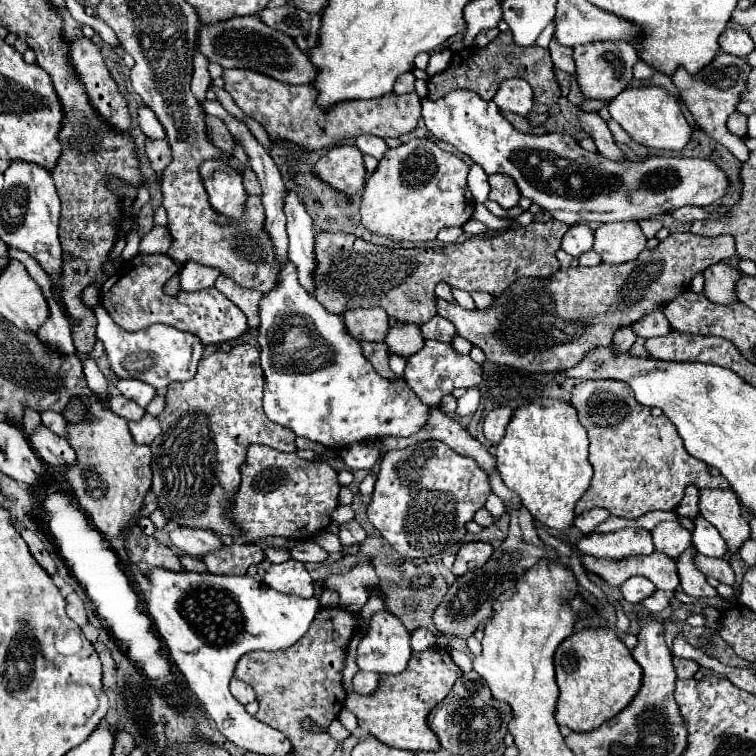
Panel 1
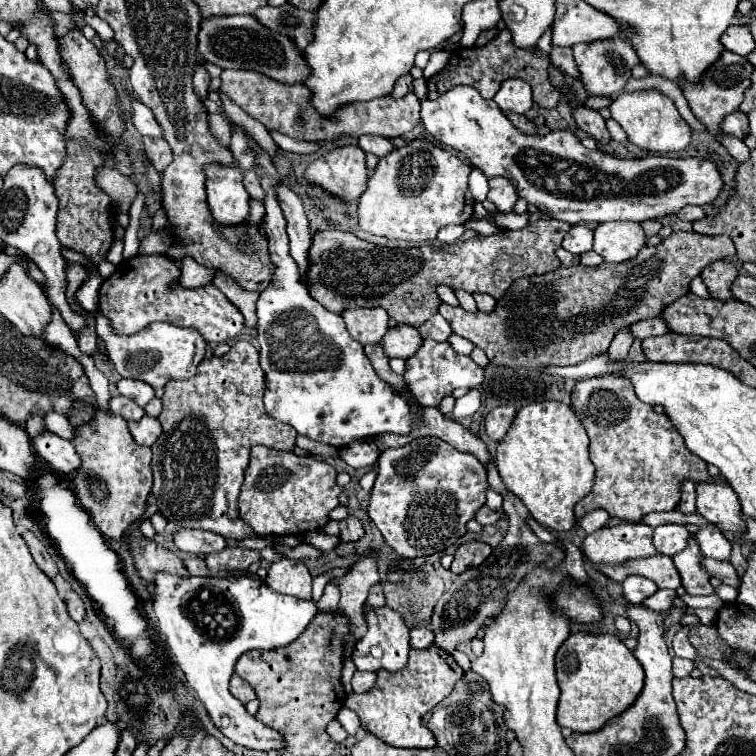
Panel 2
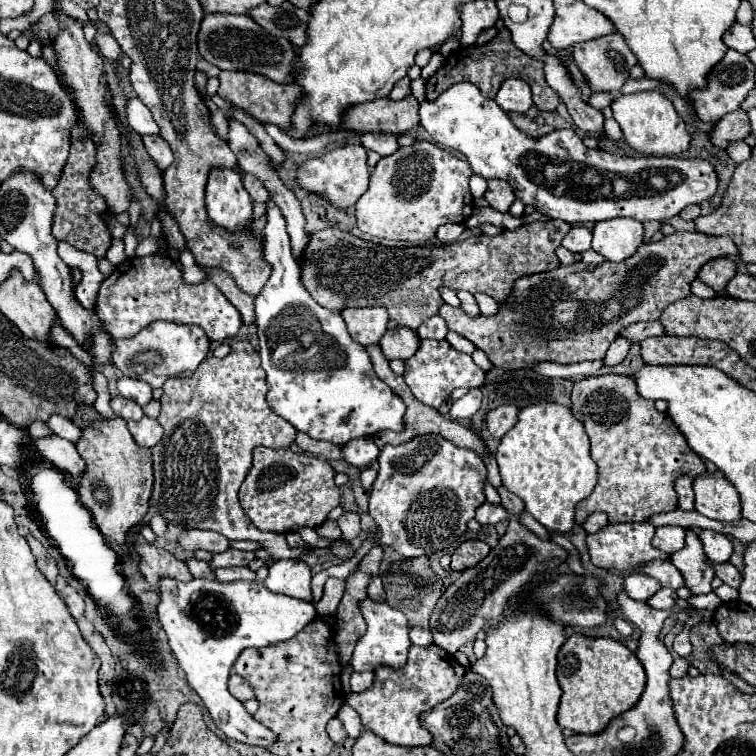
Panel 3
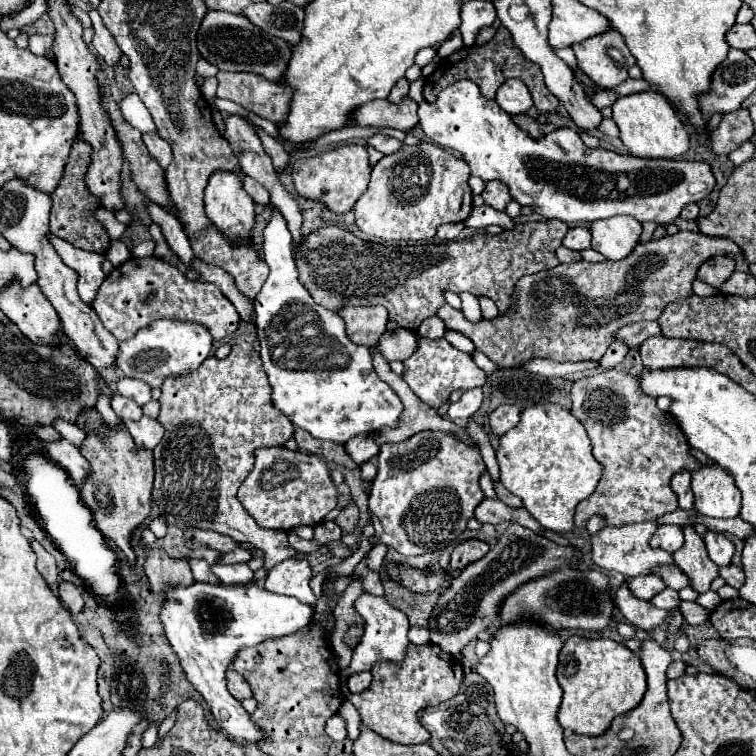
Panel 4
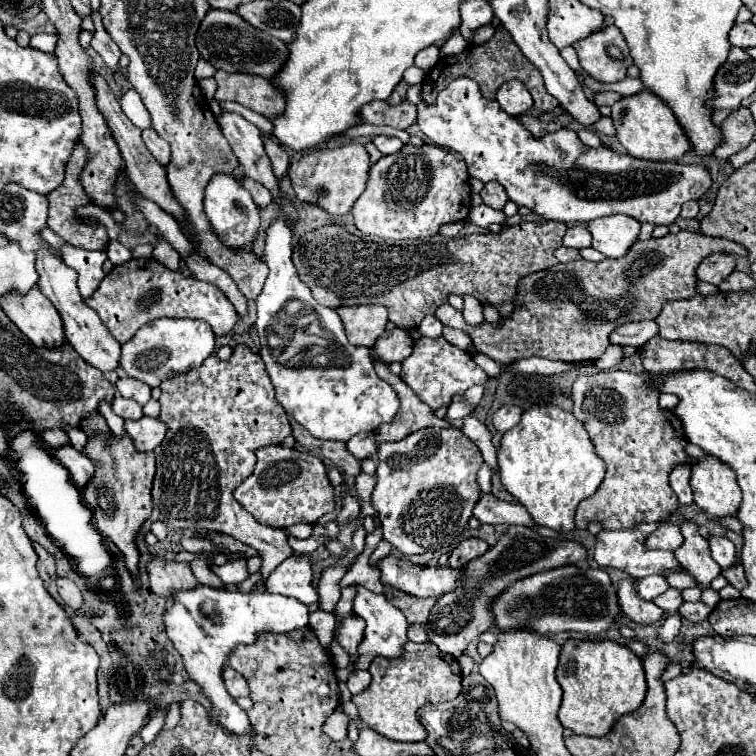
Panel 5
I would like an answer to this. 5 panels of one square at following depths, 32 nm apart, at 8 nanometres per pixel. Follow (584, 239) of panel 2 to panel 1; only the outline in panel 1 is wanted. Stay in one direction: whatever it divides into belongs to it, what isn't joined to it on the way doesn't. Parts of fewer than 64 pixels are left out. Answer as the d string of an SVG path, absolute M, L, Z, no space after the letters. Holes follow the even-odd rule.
M586 224L570 226L568 232L566 232L564 238L562 238L560 248L562 248L566 254L578 258L580 254L592 250L592 230L590 230Z

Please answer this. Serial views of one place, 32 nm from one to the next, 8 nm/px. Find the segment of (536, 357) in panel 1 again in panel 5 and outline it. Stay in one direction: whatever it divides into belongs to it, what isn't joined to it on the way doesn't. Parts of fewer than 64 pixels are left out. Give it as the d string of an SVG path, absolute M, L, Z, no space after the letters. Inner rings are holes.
M680 230L678 234L668 234L658 240L638 240L630 252L618 260L606 258L602 262L586 262L580 258L524 276L516 290L512 316L502 318L496 326L488 322L470 326L462 312L454 310L450 304L440 306L436 316L444 326L466 332L476 350L500 366L532 356L564 362L596 362L610 344L610 332L620 324L656 320L666 302L692 298L696 294L696 268L700 260L712 252L746 256L746 252L740 252L740 244L732 240Z

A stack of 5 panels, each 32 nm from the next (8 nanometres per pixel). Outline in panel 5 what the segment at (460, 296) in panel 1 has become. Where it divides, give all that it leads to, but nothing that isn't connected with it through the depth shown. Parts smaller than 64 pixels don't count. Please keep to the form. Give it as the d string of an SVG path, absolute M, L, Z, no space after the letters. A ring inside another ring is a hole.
M462 296L462 298L464 298L464 310L462 310L464 320L472 326L482 324L482 320L484 320L482 318L482 304L474 296Z

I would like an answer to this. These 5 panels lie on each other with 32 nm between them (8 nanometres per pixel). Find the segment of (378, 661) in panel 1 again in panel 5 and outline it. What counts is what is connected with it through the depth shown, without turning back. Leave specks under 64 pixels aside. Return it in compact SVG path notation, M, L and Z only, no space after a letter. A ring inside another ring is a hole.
M358 586L358 594L356 594L356 600L354 600L354 612L364 618L366 630L364 630L364 640L360 642L360 656L356 658L356 664L350 664L348 668L338 670L338 674L344 674L344 682L348 680L350 672L354 672L354 670L368 670L370 662L374 658L378 658L378 656L400 658L404 654L404 644L408 642L408 638L406 638L408 620L406 620L406 616L398 608L394 608L384 598L384 594L374 594L374 592L366 590L366 588Z

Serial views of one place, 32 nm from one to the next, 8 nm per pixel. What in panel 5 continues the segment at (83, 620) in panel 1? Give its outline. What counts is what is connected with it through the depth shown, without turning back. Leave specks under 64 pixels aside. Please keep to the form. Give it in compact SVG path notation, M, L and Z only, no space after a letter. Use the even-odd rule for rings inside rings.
M58 578L58 594L72 612L78 612L82 608L82 592L78 590L78 586L72 580Z

